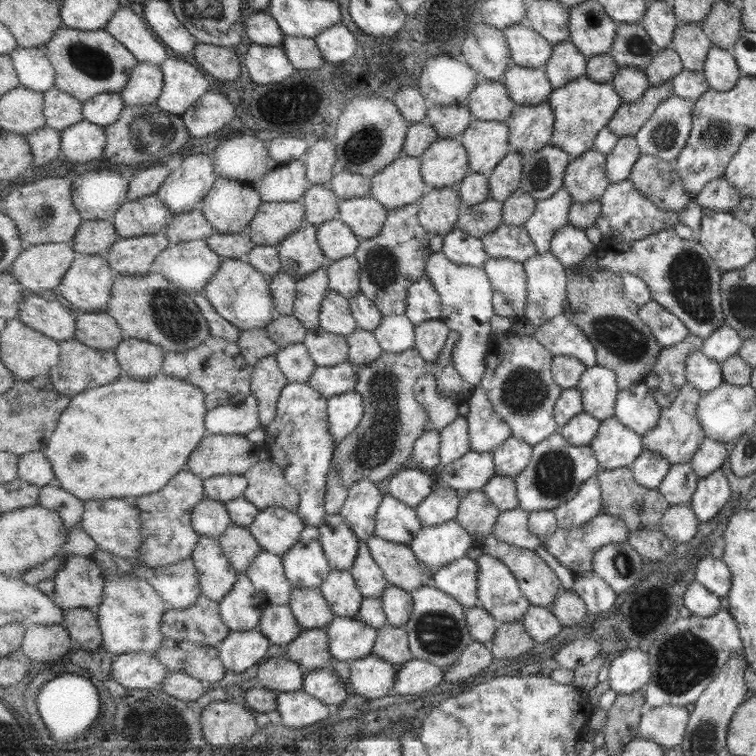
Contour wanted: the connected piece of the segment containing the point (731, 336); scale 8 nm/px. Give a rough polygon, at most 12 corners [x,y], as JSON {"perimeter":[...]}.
{"perimeter":[[723,325],[700,352],[720,362],[737,355],[742,339]]}

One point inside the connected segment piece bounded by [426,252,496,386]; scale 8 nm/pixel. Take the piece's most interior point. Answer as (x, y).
(468, 297)

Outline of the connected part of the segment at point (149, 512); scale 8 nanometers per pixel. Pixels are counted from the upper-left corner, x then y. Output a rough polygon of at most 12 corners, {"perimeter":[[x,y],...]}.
{"perimeter":[[176,474],[132,499],[141,511],[147,567],[192,558],[204,479]]}

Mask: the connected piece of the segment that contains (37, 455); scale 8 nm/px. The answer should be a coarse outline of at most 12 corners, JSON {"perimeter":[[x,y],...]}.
{"perimeter":[[41,451],[20,457],[20,478],[43,488],[57,483]]}

